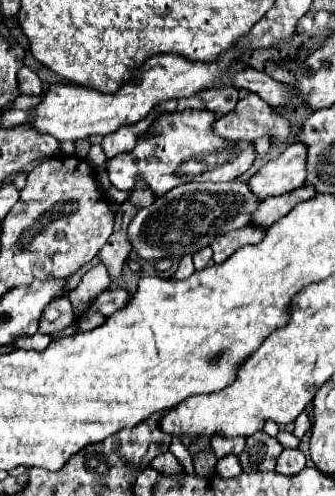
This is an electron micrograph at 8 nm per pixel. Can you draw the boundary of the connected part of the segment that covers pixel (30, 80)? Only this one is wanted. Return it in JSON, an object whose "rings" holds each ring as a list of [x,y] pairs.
{"rings":[[[23,66],[23,68],[19,70],[17,82],[19,82],[19,92],[21,92],[21,94],[37,96],[37,94],[41,92],[41,80],[39,80],[37,74],[35,74],[33,70],[29,70],[27,66]]]}

